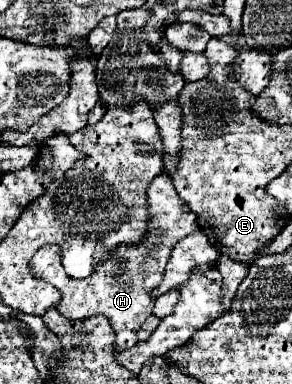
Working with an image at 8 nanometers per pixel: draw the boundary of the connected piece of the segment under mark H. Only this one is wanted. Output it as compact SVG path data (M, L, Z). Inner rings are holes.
M156 176L148 190L148 212L150 212L150 220L148 220L148 230L142 242L138 244L120 244L112 250L112 256L108 256L102 264L98 264L98 268L82 280L70 278L64 272L62 266L62 252L60 248L54 244L46 244L34 254L30 268L34 272L34 276L40 276L42 280L54 284L60 292L62 292L62 302L58 304L58 312L66 318L72 320L86 320L90 316L102 314L108 318L110 326L116 332L116 342L114 342L114 350L128 350L138 342L138 328L144 324L144 320L152 314L154 308L154 296L152 290L156 290L164 278L164 268L168 264L170 252L174 250L176 242L180 242L182 238L186 238L188 234L192 234L198 228L196 216L192 212L184 214L182 212L182 198L176 194L174 184L168 176ZM116 256L126 260L126 272L120 274L116 278Z

